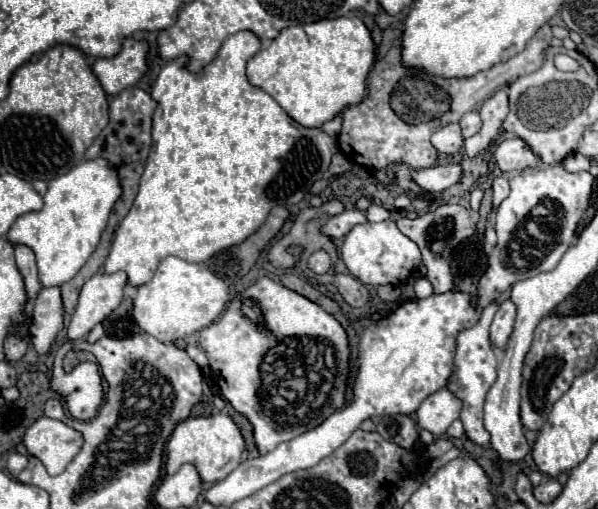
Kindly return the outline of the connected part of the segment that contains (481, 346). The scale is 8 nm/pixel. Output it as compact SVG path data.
M491 303L489 307L485 307L485 311L481 313L481 319L475 327L465 329L459 333L457 337L457 355L455 355L455 369L449 377L449 391L453 391L461 401L463 401L463 409L461 409L461 421L465 425L465 433L467 437L481 445L487 447L489 445L489 433L483 427L483 405L485 405L485 395L489 391L489 387L493 385L493 379L497 379L497 359L493 355L493 347L489 343L489 325L493 321L493 315L497 313L499 305Z

